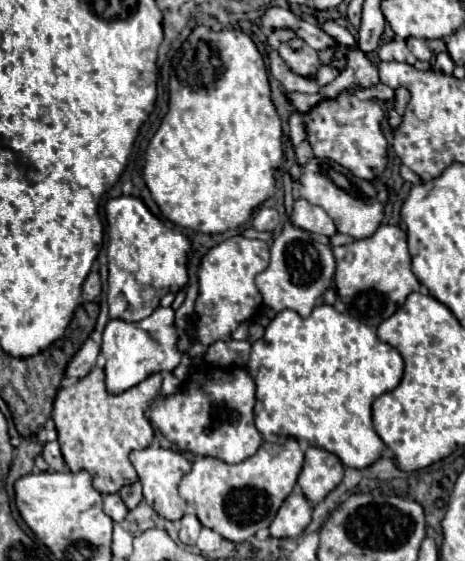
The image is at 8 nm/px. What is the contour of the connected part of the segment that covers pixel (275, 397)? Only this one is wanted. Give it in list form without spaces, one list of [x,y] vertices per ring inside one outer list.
[[[320,304],[312,310],[312,314],[308,318],[300,318],[294,310],[282,310],[276,314],[276,318],[266,326],[266,332],[264,336],[252,344],[252,354],[250,354],[250,360],[248,360],[248,370],[256,382],[256,406],[254,406],[254,416],[256,416],[256,428],[260,430],[260,434],[264,436],[266,442],[276,442],[276,444],[284,444],[288,438],[296,438],[296,440],[306,440],[310,446],[318,446],[318,448],[326,448],[328,452],[334,452],[344,466],[350,466],[350,468],[366,468],[370,466],[372,462],[376,462],[382,454],[382,450],[386,448],[382,438],[376,434],[374,426],[372,426],[372,402],[382,396],[384,392],[390,392],[394,390],[400,380],[402,380],[402,374],[404,374],[404,360],[402,356],[398,354],[396,348],[388,346],[388,344],[382,344],[378,340],[376,331],[366,324],[362,324],[360,320],[352,318],[350,314],[342,314],[338,312],[334,306],[328,306],[328,304]]]

